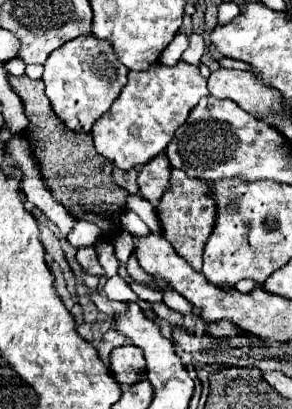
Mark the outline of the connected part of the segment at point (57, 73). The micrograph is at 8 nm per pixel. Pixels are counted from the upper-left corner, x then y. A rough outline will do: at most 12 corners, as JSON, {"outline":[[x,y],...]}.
{"outline":[[110,41],[50,53],[42,79],[66,127],[90,133],[126,85]]}

